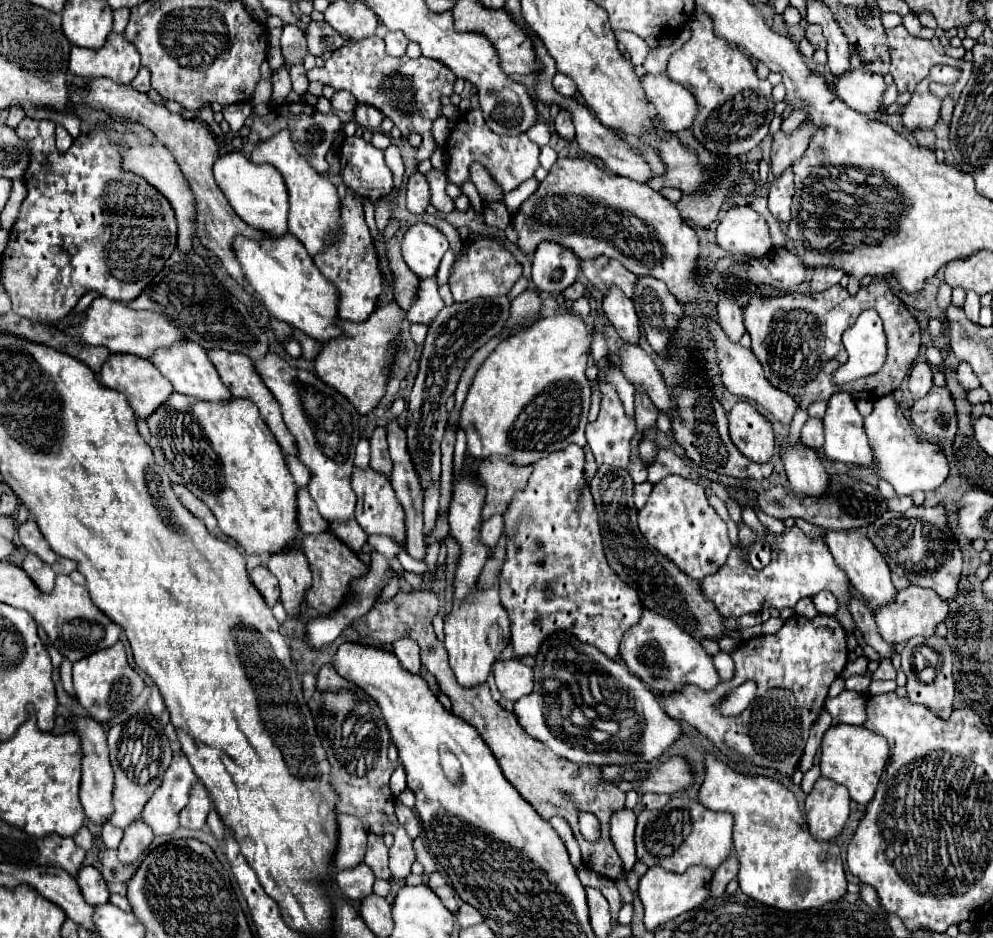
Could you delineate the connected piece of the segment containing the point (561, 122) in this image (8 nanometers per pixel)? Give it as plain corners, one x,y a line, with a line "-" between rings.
566,112
558,114
554,126
556,126
556,132
558,132
560,138
564,138
566,142
574,140
574,126
572,126
572,120
570,120
570,116

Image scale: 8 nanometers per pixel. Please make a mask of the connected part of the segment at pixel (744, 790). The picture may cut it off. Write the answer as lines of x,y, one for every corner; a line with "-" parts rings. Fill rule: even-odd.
706,754
706,776
698,790
698,802
708,810
730,812
734,816
734,850
740,860
738,884
746,896
778,910
798,912
820,908
846,894
846,876
838,846
834,842
816,842
810,836
794,794
782,782
760,774
734,772
712,754

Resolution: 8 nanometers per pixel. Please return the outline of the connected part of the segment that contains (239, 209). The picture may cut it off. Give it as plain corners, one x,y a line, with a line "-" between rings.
228,152
216,158
214,178
228,198
234,212
252,228
272,232
276,236
288,233
288,192
282,174
270,164
252,164
242,152

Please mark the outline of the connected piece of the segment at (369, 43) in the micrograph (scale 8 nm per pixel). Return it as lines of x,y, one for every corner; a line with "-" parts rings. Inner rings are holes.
380,36
362,40
362,44
344,44
326,60
324,66
308,70
308,80
318,80
334,90
348,90
358,102
378,108
396,128
410,128
410,134
420,134
424,142
418,148
418,162
430,158
438,148
438,142
432,136
432,124
440,116
440,96
452,96
456,84
454,72
434,58
390,58
384,52
384,40

